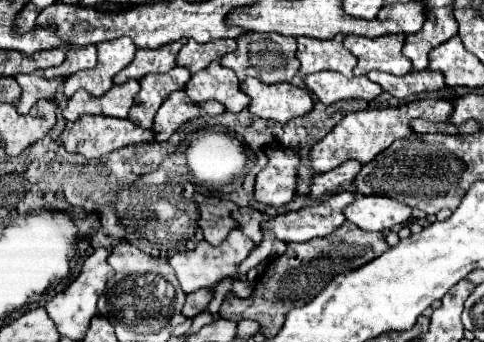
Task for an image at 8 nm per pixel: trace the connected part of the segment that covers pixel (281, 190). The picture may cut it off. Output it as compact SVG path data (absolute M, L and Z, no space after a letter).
M266 149L268 163L256 175L254 197L266 205L286 205L292 201L298 185L300 153L296 149Z

